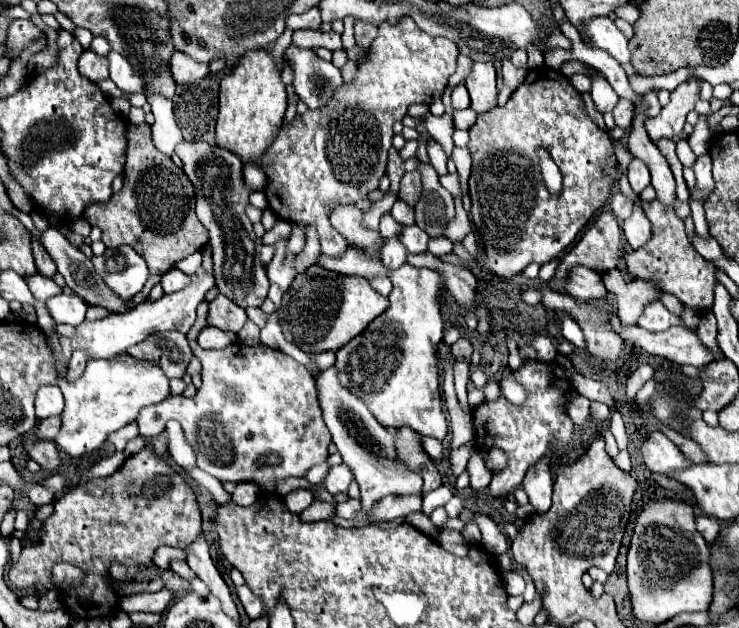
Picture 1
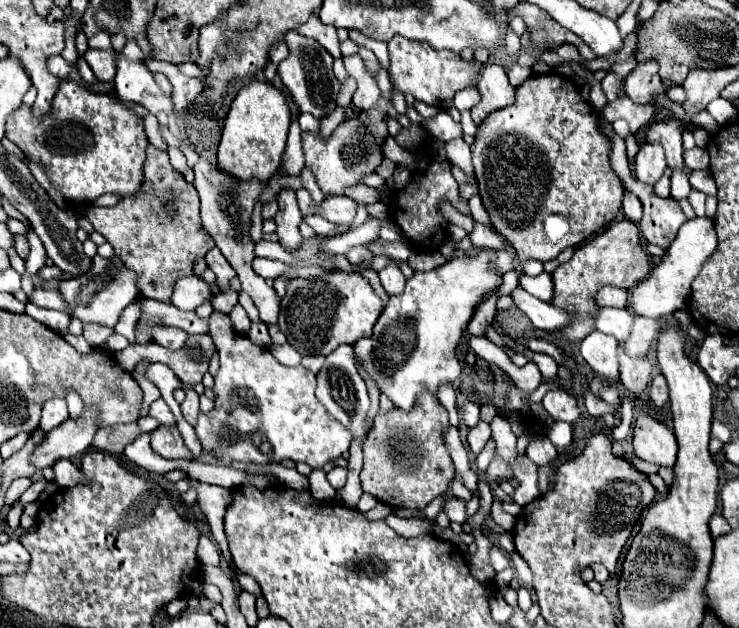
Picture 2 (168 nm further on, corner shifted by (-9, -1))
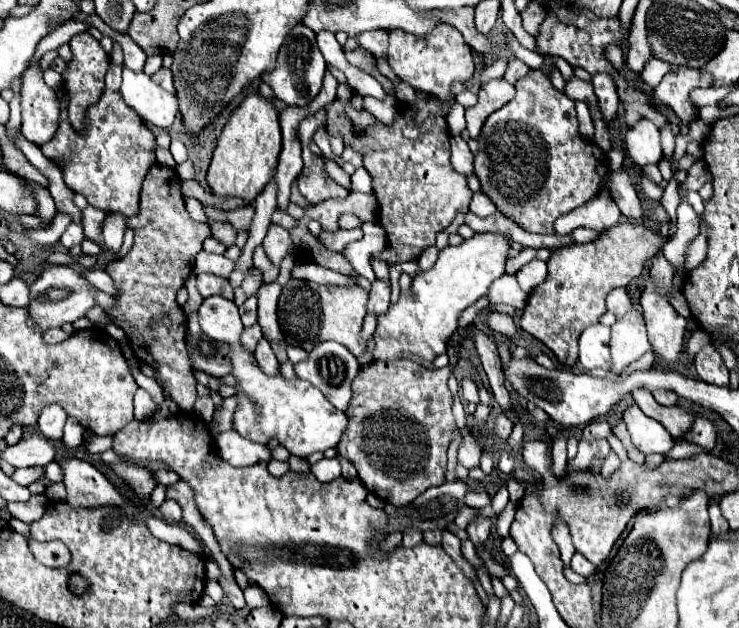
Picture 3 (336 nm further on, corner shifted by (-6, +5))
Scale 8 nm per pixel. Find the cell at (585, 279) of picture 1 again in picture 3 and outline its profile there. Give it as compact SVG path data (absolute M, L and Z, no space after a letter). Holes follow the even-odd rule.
M615 288L609 292L607 296L607 310L613 312L617 316L617 320L621 320L629 310L633 308L631 300L629 300L629 294L625 288Z

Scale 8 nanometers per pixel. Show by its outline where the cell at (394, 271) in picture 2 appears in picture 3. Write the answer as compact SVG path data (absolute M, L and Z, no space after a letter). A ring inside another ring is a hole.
M375 280L373 288L369 292L369 302L367 302L367 314L373 316L381 316L385 314L385 310L389 308L389 296L391 296L391 288L389 284Z

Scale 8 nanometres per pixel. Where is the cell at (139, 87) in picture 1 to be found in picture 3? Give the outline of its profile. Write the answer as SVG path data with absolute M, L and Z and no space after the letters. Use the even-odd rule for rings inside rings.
M123 68L123 84L119 92L125 104L133 108L143 122L157 128L169 128L173 124L177 114L177 98L161 90L161 86L157 86L147 74Z

